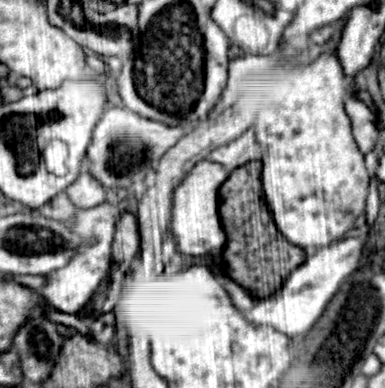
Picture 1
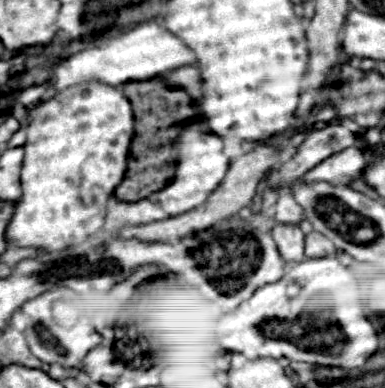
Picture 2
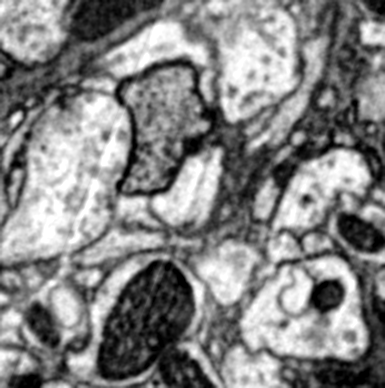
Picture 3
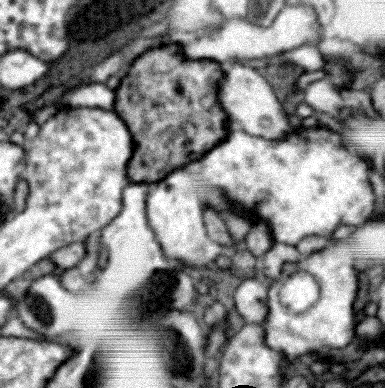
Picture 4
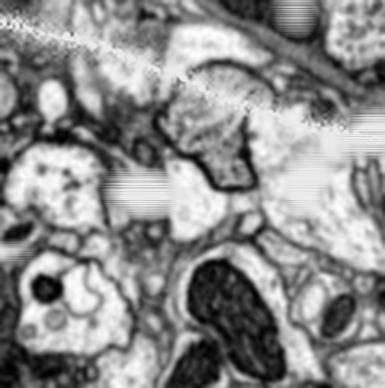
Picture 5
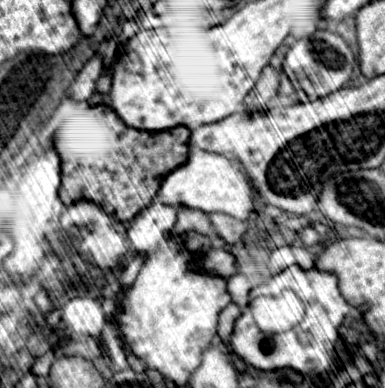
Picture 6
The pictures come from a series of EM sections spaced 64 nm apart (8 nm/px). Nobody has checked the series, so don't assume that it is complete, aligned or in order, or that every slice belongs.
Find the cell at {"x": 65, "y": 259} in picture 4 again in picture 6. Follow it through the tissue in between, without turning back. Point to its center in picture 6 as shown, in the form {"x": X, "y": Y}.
{"x": 260, "y": 97}

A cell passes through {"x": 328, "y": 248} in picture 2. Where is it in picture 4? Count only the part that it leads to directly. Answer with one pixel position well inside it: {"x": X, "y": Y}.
{"x": 308, "y": 246}

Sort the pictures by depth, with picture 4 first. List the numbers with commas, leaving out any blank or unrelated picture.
4, 6, 5, 3, 1, 2

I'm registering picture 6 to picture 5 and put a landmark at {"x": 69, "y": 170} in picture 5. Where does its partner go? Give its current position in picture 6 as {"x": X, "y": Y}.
{"x": 157, "y": 308}

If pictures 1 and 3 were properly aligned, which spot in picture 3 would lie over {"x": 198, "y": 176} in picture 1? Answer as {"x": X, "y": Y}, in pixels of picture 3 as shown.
{"x": 179, "y": 207}

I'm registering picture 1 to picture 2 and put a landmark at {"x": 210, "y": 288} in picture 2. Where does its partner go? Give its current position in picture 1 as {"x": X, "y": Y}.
{"x": 133, "y": 119}

